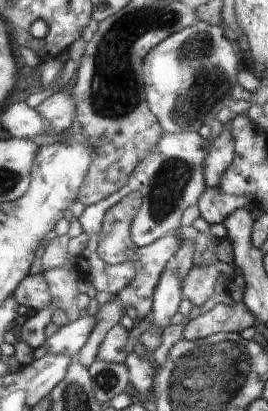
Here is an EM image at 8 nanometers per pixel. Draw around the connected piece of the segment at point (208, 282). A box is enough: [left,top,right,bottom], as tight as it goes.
[181,263,218,306]

